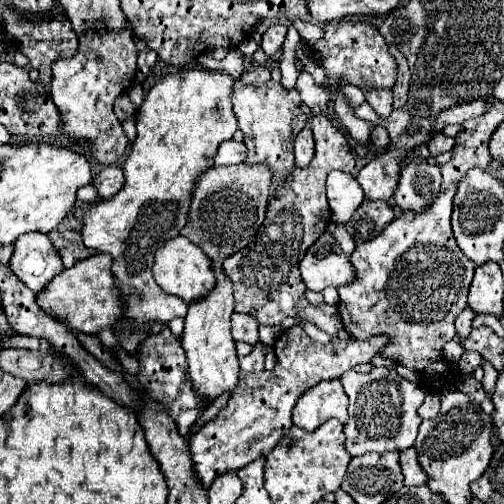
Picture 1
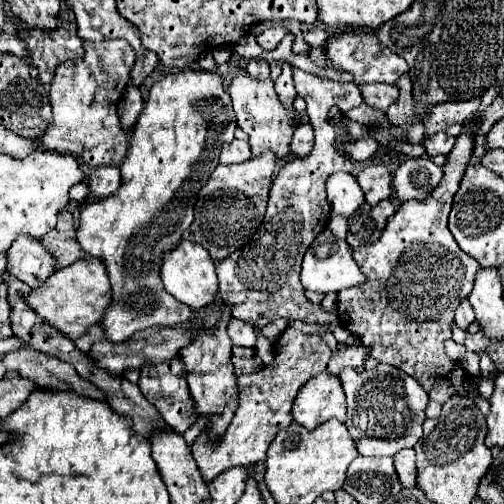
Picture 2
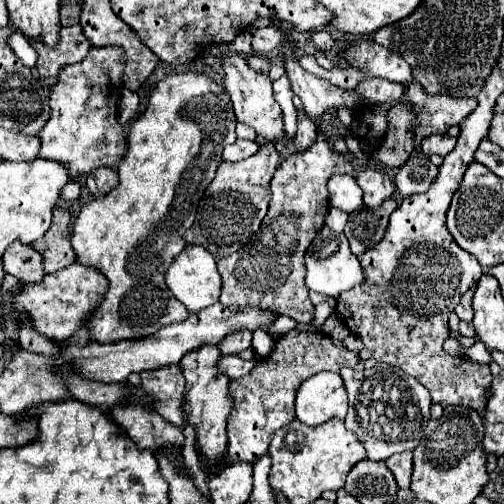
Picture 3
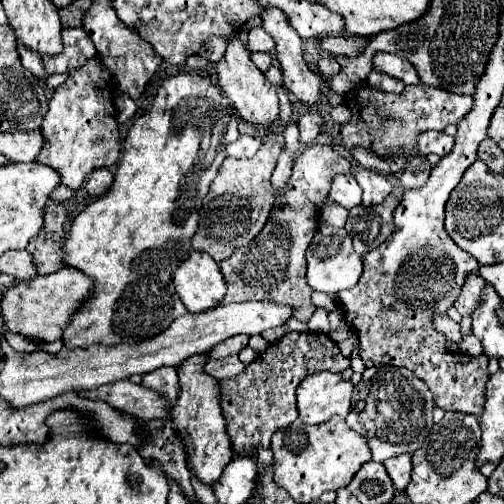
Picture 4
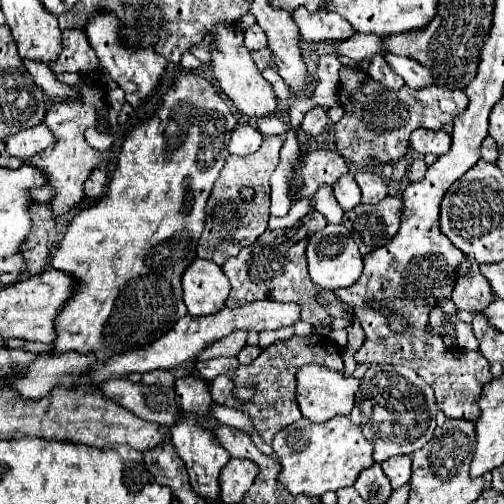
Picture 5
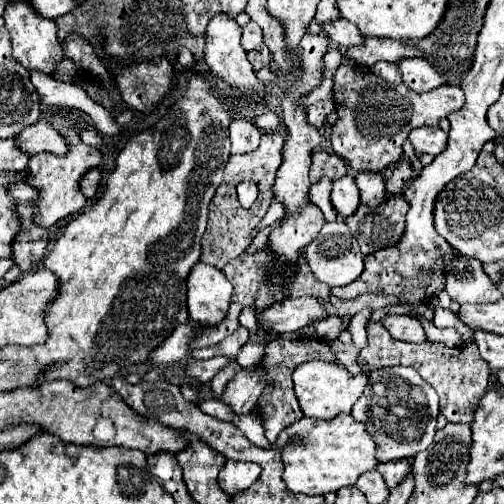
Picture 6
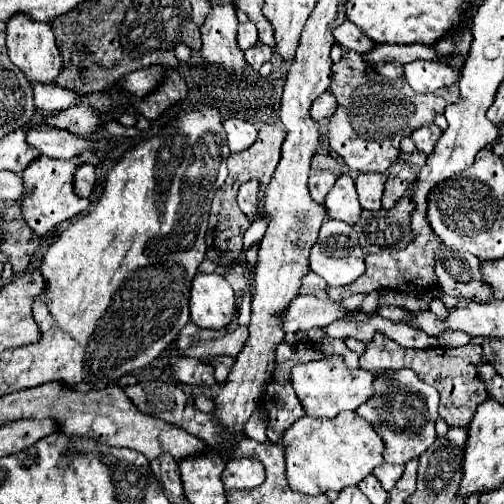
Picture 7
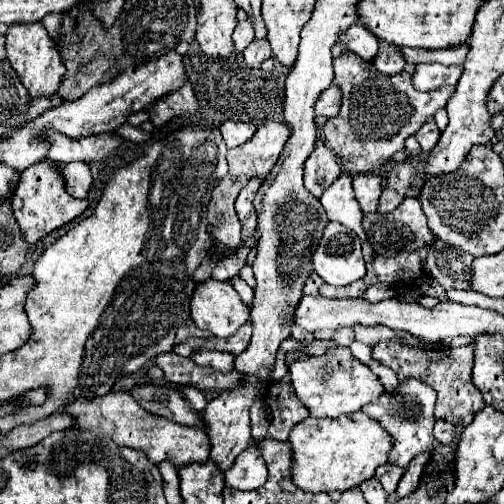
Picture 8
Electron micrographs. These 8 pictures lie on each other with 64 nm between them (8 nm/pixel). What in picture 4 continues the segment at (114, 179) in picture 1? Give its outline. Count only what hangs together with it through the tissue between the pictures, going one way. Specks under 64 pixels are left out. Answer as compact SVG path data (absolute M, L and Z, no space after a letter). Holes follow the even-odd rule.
M100 168L100 170L94 170L88 180L86 180L86 190L90 196L102 196L106 194L106 190L110 188L110 184L114 182L114 174L106 168Z

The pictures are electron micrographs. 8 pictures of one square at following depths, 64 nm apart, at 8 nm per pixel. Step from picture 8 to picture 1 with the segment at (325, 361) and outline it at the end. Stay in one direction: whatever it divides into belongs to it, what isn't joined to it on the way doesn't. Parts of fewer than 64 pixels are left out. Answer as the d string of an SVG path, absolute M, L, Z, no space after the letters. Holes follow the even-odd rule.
M324 380L310 388L292 412L294 424L306 432L314 432L330 418L338 418L342 424L348 420L348 396L340 380Z

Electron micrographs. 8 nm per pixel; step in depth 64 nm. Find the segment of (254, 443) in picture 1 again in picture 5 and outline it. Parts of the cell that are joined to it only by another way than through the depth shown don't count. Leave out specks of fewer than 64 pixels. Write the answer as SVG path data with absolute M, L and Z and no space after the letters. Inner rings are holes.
M294 334L290 340L280 340L276 344L270 344L268 348L264 348L262 354L252 364L240 366L236 370L212 380L212 384L210 384L212 400L220 406L236 408L236 410L244 412L252 420L254 432L258 432L260 438L266 444L270 444L278 430L290 426L292 422L296 422L302 416L298 410L298 404L296 404L296 396L294 396L296 372L300 366L310 364L310 362L320 364L324 368L338 370L338 372L344 370L344 360L342 360L340 348L334 342L330 342L326 336L320 336L320 334L296 336ZM236 386L252 386L254 388L252 400L244 402L244 400L236 398L234 396Z

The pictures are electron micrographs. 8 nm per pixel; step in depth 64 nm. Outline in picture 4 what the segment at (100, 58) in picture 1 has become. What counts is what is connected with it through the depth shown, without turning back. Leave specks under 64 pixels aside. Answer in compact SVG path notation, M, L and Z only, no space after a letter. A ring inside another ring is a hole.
M98 54L92 56L88 64L72 68L72 72L68 72L68 80L54 88L48 114L44 116L40 128L44 136L44 148L40 150L40 156L36 156L36 160L58 170L62 174L64 186L78 190L92 170L118 164L122 142L114 108L116 96L116 78Z

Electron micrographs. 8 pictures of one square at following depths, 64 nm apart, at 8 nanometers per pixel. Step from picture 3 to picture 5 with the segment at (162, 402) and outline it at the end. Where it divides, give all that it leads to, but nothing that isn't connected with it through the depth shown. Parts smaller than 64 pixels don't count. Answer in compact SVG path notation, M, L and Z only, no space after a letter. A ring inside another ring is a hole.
M152 370L142 374L144 384L160 384L162 388L174 388L174 376L170 370Z

